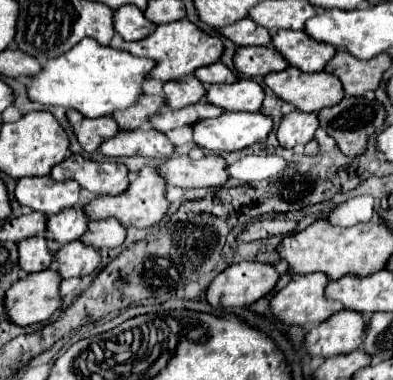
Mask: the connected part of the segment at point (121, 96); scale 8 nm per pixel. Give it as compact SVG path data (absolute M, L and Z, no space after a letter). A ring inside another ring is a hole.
M84 39L68 53L48 59L40 73L32 75L30 83L26 83L26 93L34 103L76 109L80 115L96 119L134 105L134 101L142 95L142 83L146 79L144 75L152 67L154 61L146 57L134 57L126 51L102 47L96 41Z

